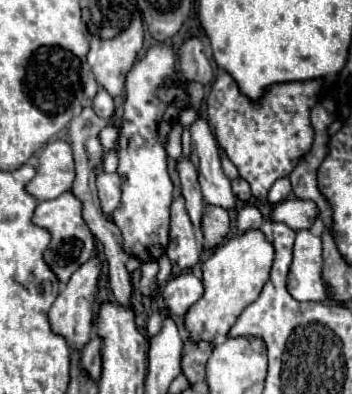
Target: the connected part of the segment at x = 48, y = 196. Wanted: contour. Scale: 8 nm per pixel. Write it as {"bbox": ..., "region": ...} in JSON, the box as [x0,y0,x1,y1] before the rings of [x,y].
{"bbox":[26,140,74,202],"region":[[[64,140],[48,142],[38,152],[38,170],[36,176],[28,182],[26,192],[32,194],[38,202],[54,200],[62,192],[68,192],[74,182],[74,158],[72,148]]]}

